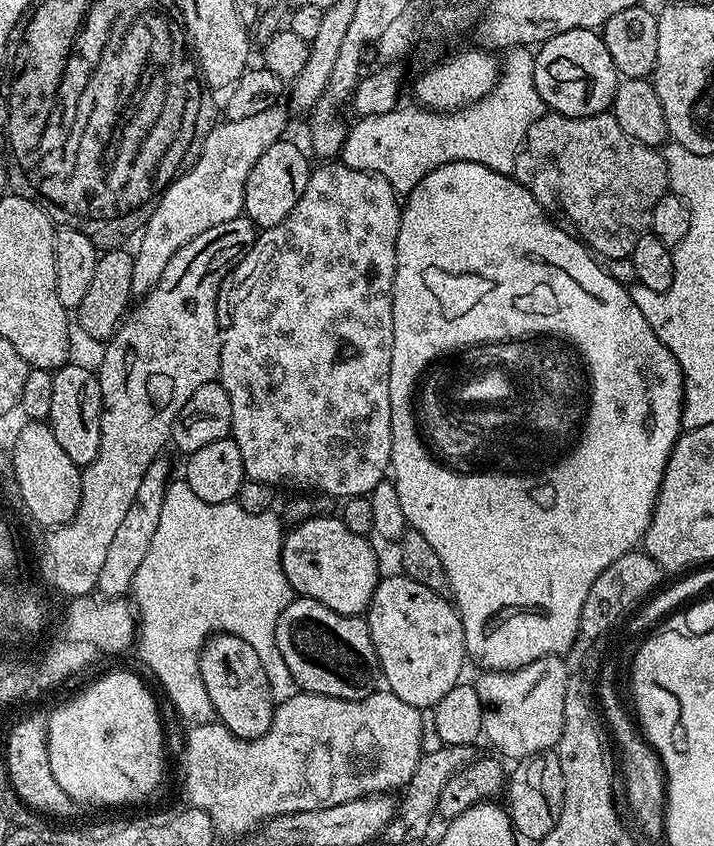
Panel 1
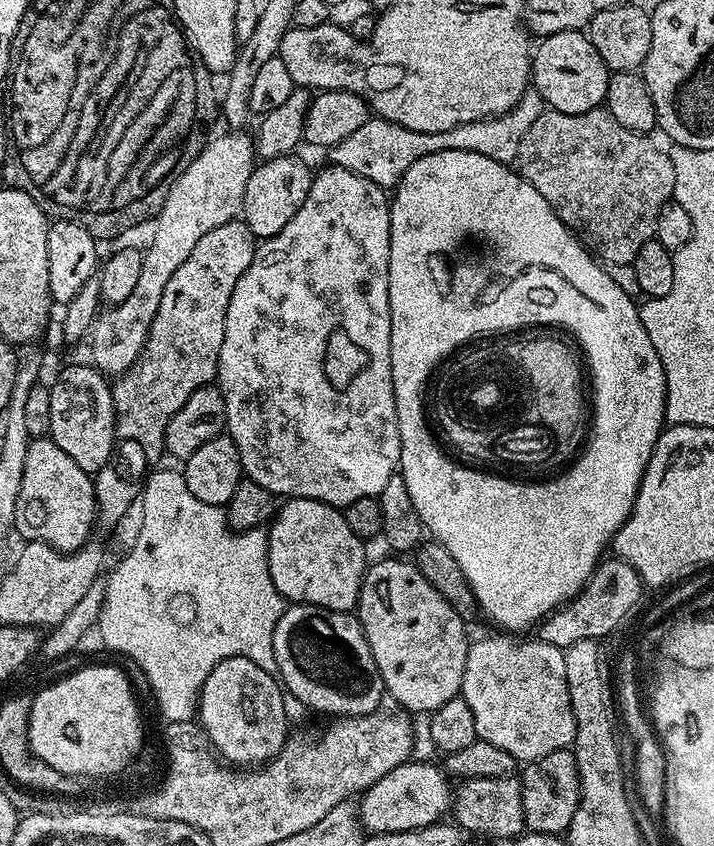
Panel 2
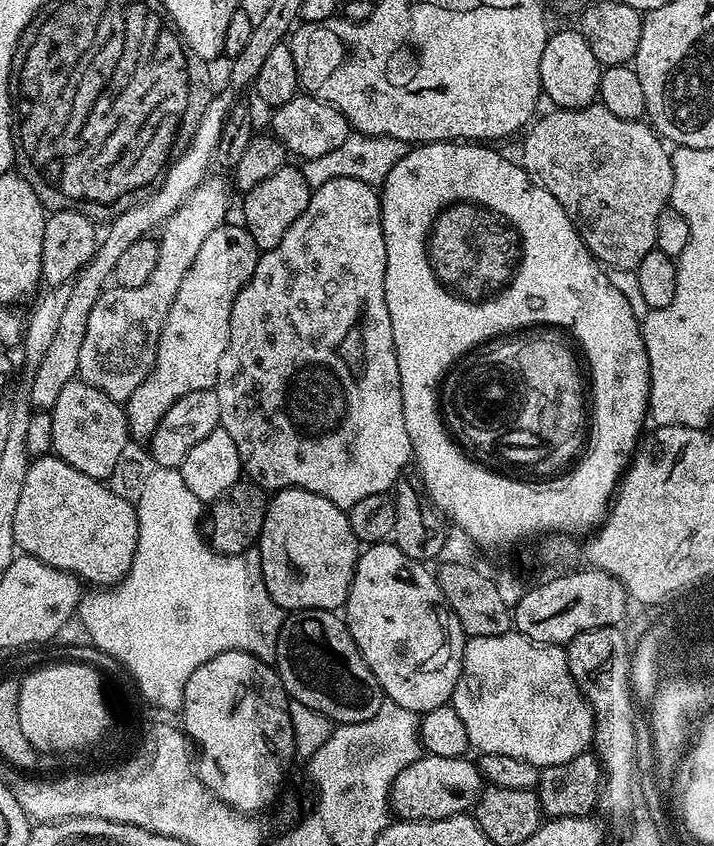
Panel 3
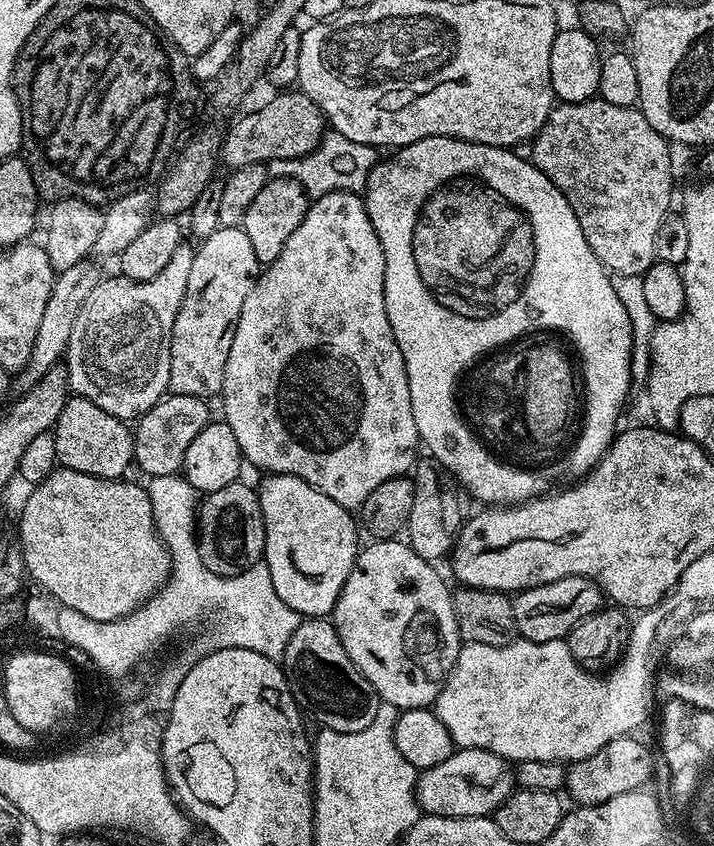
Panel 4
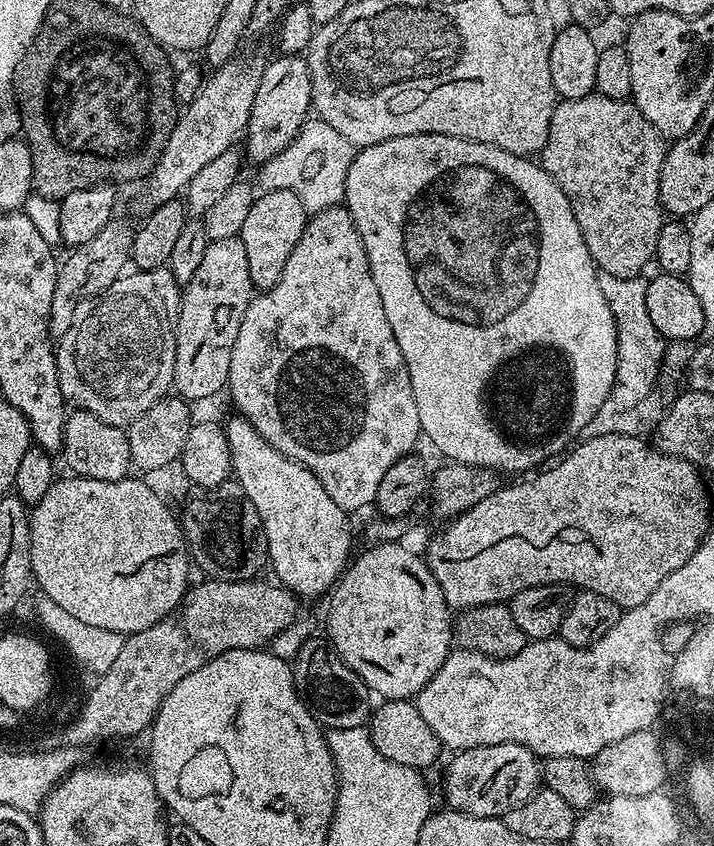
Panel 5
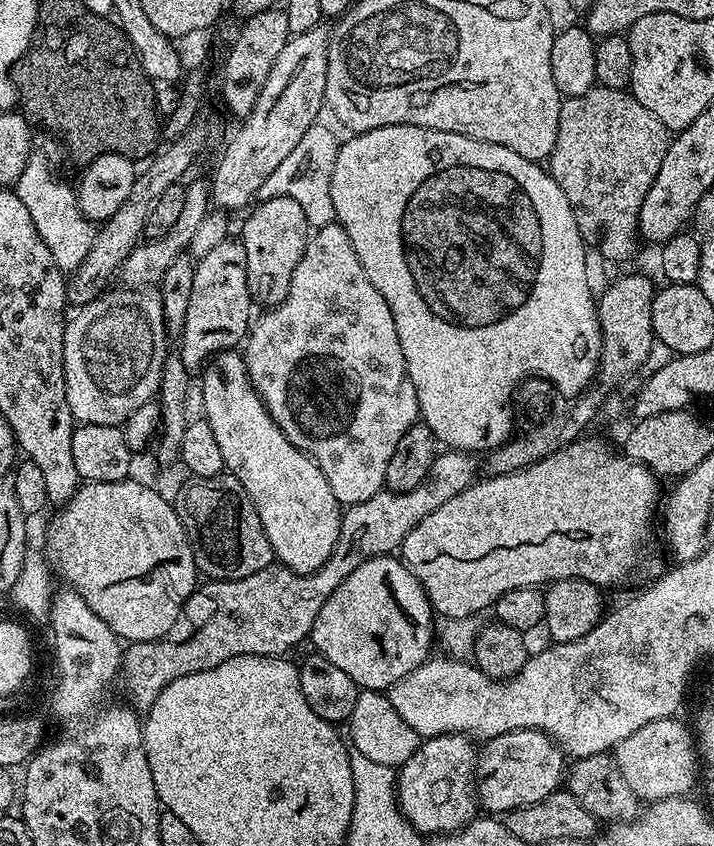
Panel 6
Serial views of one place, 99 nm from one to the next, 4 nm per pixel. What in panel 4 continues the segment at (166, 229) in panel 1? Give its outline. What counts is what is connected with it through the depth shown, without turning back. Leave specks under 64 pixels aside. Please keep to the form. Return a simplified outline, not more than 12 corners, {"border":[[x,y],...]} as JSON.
{"border":[[193,249],[149,280],[101,279],[68,386],[125,422],[169,391]]}

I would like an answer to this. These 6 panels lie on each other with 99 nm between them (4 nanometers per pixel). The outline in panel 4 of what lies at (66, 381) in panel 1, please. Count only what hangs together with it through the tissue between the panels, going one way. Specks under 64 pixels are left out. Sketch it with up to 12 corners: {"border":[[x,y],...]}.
{"border":[[73,395],[56,420],[56,459],[119,480],[133,429]]}

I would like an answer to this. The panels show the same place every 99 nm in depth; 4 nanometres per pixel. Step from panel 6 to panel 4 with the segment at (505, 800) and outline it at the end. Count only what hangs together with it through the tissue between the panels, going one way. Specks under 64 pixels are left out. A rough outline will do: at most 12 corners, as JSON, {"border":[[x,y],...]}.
{"border":[[462,748],[416,777],[430,816],[487,816],[517,787],[511,763]]}

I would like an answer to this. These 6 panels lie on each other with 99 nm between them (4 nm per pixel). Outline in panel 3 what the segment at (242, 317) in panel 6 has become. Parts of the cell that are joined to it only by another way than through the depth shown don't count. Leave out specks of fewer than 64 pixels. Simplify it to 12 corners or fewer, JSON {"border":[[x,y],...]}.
{"border":[[243,223],[198,250],[126,401],[133,441],[216,387],[234,298],[261,254]]}

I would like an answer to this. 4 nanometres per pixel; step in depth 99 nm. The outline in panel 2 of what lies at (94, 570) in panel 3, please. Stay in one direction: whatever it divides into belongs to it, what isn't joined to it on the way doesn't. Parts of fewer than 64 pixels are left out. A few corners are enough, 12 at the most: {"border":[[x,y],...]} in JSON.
{"border":[[51,438],[26,450],[15,531],[77,552],[93,477]]}

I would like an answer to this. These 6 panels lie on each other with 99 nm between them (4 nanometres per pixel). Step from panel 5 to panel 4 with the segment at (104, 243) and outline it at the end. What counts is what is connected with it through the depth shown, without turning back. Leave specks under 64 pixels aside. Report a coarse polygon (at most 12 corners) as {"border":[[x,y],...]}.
{"border":[[87,260],[53,279],[30,362],[29,392],[61,363],[78,310],[102,273]]}

